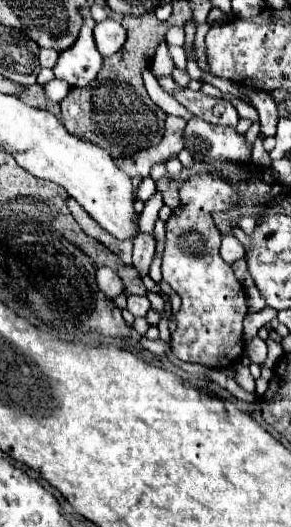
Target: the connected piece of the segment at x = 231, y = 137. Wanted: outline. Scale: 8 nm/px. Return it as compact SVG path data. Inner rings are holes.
M192 118L184 130L184 144L192 152L194 160L236 160L246 162L252 154L252 144L236 128L216 126L204 120Z

